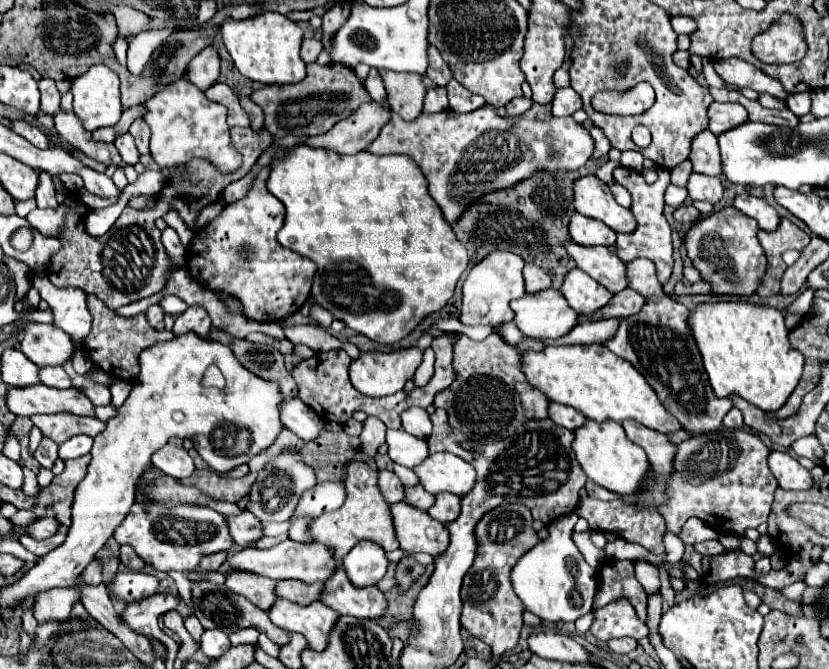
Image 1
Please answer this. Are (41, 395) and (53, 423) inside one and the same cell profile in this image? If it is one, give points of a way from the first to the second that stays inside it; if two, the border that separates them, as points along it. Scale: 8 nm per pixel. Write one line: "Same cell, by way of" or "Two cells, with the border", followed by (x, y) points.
Two cells, with the border (30, 417), (34, 414), (41, 413), (69, 413), (69, 415), (96, 417)

